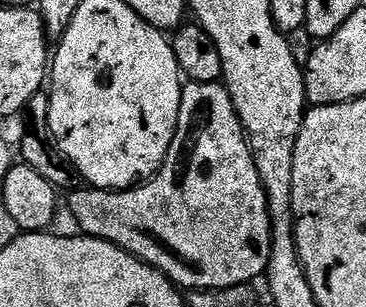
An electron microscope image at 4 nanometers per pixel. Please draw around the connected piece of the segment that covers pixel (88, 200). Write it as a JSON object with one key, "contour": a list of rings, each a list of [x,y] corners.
{"contour":[[[183,84],[178,130],[166,161],[151,180],[121,191],[81,188],[70,197],[70,213],[82,228],[79,230],[87,237],[98,237],[138,257],[183,290],[250,285],[265,274],[272,243],[268,199],[225,84]]]}

